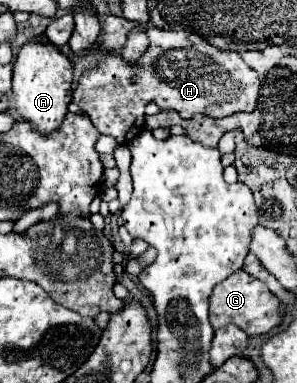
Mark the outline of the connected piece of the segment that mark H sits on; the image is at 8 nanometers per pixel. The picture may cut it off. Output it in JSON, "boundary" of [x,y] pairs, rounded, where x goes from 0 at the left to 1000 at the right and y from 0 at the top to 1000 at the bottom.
{"boundary":[[[495,78],[502,131],[461,172],[434,172],[401,141],[367,141],[333,162],[327,183],[273,198],[246,266],[286,292],[340,350],[380,355],[401,376],[434,376],[488,334],[488,277],[542,261],[542,287],[589,287],[609,308],[690,298],[758,308],[791,298],[791,251],[859,225],[879,230],[886,204],[825,167],[811,141],[737,131],[650,84]]]}

